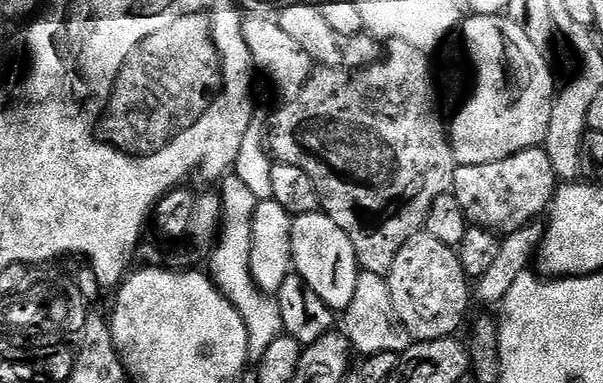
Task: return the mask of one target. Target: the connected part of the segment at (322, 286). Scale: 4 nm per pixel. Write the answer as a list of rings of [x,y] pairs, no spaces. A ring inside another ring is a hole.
[[[315,211],[293,218],[292,266],[295,274],[299,275],[306,285],[310,285],[310,289],[314,289],[314,293],[318,293],[318,297],[322,297],[322,301],[326,301],[326,305],[331,307],[333,312],[343,313],[348,310],[350,301],[354,301],[354,289],[360,271],[354,253],[354,245],[350,245],[350,237],[346,237],[346,233],[342,233],[342,229],[338,229],[338,225],[334,225],[334,221],[330,221],[328,215]]]

